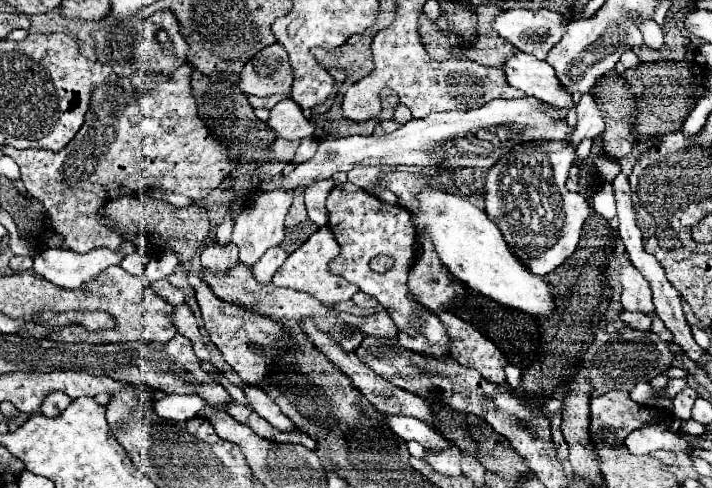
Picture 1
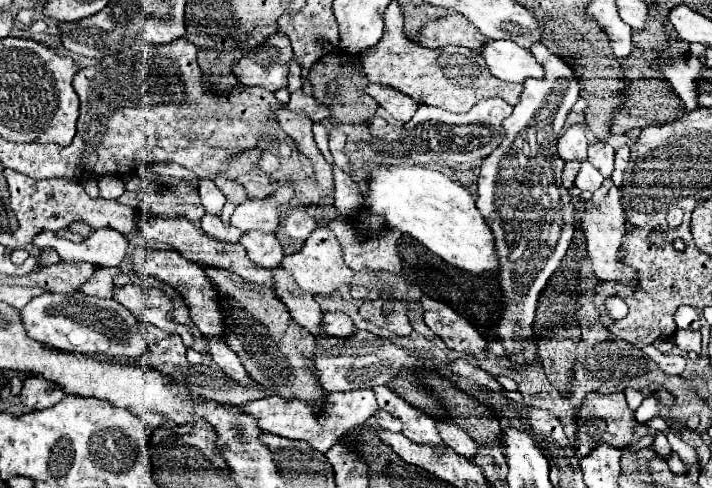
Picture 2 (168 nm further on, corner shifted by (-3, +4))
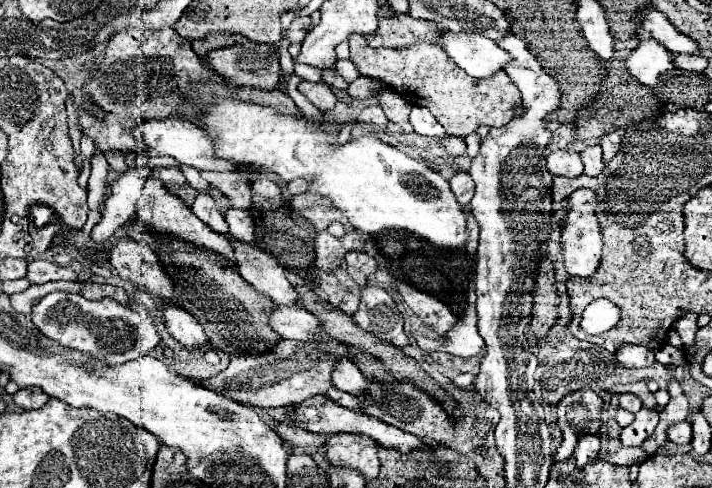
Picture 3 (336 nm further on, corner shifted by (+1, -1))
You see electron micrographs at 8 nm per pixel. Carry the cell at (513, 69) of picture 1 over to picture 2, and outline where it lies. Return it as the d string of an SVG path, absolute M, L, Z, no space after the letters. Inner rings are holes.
M511 40L487 42L481 48L481 54L491 74L499 80L523 84L529 78L541 80L541 76L545 76L545 70L541 70L541 64L537 64L535 56L527 48L521 48Z

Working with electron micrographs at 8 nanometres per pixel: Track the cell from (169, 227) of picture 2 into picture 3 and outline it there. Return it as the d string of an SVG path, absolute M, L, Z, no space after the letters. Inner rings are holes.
M153 175L147 177L141 197L137 201L137 213L155 231L171 233L171 235L185 239L189 243L211 243L211 247L215 247L215 253L227 253L227 259L233 261L233 247L229 245L229 239L221 237L219 233L213 233L213 229L209 229L209 225L205 225L177 195L171 195L165 189L165 185L161 183L159 177L153 177Z

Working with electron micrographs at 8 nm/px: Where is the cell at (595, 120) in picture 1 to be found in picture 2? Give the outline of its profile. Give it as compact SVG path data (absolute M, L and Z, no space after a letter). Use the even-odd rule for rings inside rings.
M573 124L565 130L565 134L559 138L559 156L569 160L585 160L587 158L587 136L585 136L585 124Z

